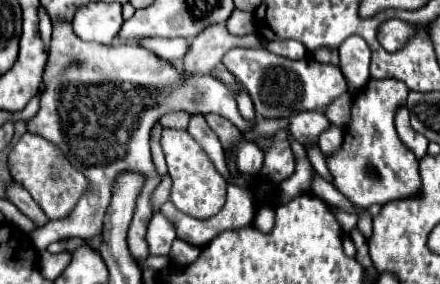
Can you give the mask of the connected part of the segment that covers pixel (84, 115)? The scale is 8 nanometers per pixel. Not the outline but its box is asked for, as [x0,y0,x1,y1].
[27,19,253,259]

